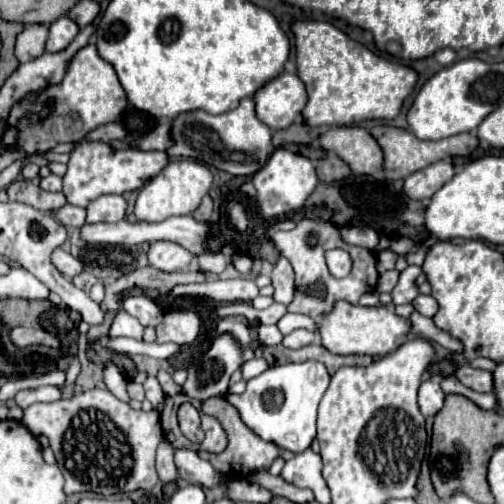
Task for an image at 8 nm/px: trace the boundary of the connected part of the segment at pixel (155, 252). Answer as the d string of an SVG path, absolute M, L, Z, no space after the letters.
M156 241L150 245L148 259L150 259L152 267L166 271L166 273L172 273L172 271L186 269L192 263L194 255L186 249L182 249L182 245L178 245L178 243Z

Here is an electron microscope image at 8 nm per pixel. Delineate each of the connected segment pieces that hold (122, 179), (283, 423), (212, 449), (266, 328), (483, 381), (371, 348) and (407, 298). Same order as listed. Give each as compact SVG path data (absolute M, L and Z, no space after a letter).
M90 143L86 147L86 157L80 159L80 163L74 169L74 149L70 151L68 169L62 177L64 181L64 195L70 205L88 207L90 201L94 201L100 195L108 193L126 193L140 189L146 181L154 179L166 165L170 157L166 151L138 151L138 149L118 149L114 151L106 143Z
M318 361L274 365L262 375L246 383L242 395L226 395L228 401L240 411L242 421L264 441L276 443L280 449L302 453L316 437L318 403L328 389L330 375Z
M202 413L202 425L204 425L206 437L204 437L204 443L198 445L196 449L208 451L208 453L220 453L220 451L224 451L228 441L226 441L226 433L224 433L222 425L214 417L204 415L204 413Z
M260 325L258 333L260 333L258 339L260 339L262 345L278 345L278 343L282 343L282 333L278 331L276 325Z
M464 365L464 367L456 369L454 377L478 393L492 393L494 391L494 379L492 379L490 371L472 369L472 367Z
M338 301L334 309L324 317L324 323L318 327L322 345L334 355L372 355L384 357L394 353L402 343L406 343L410 333L410 321L398 317L388 307L360 307L346 301Z
M410 265L400 273L400 281L392 291L392 301L394 305L404 305L404 303L412 303L414 297L418 295L418 287L416 287L416 277L422 273L420 267Z

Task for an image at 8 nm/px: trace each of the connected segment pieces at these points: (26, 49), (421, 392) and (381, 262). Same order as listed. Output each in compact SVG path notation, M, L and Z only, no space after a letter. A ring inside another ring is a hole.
M26 25L16 41L16 57L20 63L32 61L46 51L46 25Z
M428 379L428 381L422 381L420 389L418 389L418 405L420 405L420 411L424 417L428 415L436 415L442 405L444 405L444 393L442 393L442 387L438 381L434 379Z
M384 250L380 253L380 255L381 255L380 259L377 256L378 265L379 268L381 268L380 271L387 271L395 268L398 255L396 255L390 250ZM390 264L392 264L391 268L389 268Z

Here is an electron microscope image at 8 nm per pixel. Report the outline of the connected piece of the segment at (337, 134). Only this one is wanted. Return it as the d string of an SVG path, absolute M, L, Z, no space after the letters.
M332 127L320 135L320 145L342 157L358 175L372 175L382 181L384 155L378 141L362 127Z

